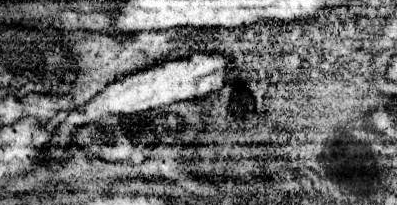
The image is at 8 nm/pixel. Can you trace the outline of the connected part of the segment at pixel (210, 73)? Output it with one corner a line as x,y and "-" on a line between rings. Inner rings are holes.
193,53
189,57
157,63
153,67
147,67
145,71
121,77
121,79
113,81
109,87
105,87
105,91
101,95
97,95
83,107
69,113
69,117
59,125
59,131
51,143
55,147
55,151
45,155
45,159
59,161
59,159
69,157
65,151
61,151
61,147
71,145
71,135
75,133
77,127
81,127
85,123
95,123
107,115
133,115
133,113
141,113
141,111
149,111
149,109
159,109
159,107
165,107
165,105
177,103
177,101
199,99
213,91
219,91
227,83
227,77
233,67
235,67
233,59
229,59
223,53

